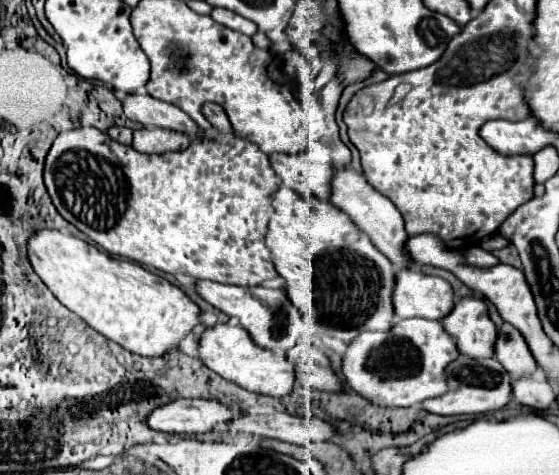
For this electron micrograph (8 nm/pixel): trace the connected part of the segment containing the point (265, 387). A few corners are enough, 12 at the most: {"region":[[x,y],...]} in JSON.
{"region":[[239,325],[205,329],[203,363],[247,391],[285,397],[299,383],[283,353]]}

